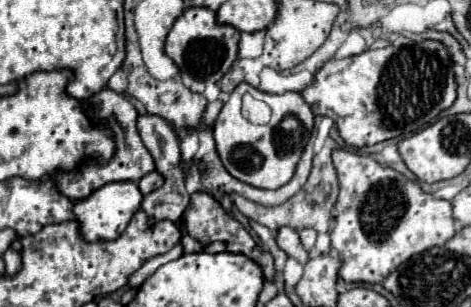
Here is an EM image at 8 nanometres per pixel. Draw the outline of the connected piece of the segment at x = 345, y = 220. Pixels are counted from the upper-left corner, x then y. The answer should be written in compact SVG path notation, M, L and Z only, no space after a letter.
M345 149L333 151L339 179L335 225L329 231L331 249L341 257L339 275L347 283L383 283L383 279L409 257L431 247L443 247L455 233L451 201L425 193L417 181L407 179L393 167L381 165L369 155Z

